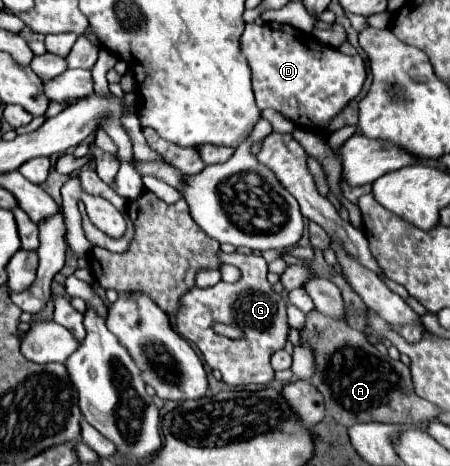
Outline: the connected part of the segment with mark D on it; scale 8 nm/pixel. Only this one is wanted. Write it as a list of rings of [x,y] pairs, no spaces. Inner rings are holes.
[[[245,24],[241,50],[251,66],[257,106],[261,110],[273,108],[281,112],[299,128],[319,130],[327,126],[327,122],[361,92],[365,82],[365,66],[359,54],[341,54],[337,48],[327,48],[311,40],[311,34],[289,24]]]

